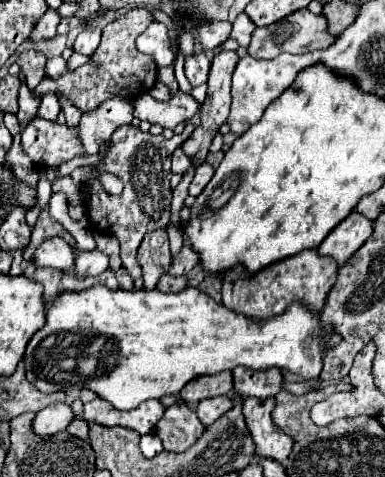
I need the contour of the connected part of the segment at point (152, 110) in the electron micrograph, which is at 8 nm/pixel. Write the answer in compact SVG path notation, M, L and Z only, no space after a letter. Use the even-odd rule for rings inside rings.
M180 89L166 103L156 101L148 93L134 101L134 115L140 121L150 121L152 125L160 125L164 129L174 129L178 123L190 121L198 109L200 109L200 103L196 103L192 95L182 93Z

